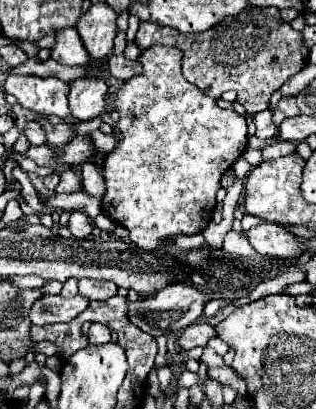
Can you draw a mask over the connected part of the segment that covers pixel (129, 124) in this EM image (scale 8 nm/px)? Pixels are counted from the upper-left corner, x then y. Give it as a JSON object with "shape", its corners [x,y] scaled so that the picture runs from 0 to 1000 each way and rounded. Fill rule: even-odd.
{"shape":[[[487,110],[449,125],[449,178],[392,198],[361,242],[361,267],[380,276],[367,311],[392,325],[386,345],[329,389],[335,477],[323,482],[323,516],[411,565],[411,589],[449,609],[494,614],[525,604],[532,584],[576,575],[620,575],[671,535],[684,501],[684,467],[703,428],[778,364],[778,291],[741,267],[696,267],[690,252],[633,227],[620,208],[589,198],[570,169],[582,130],[570,120]]]}

